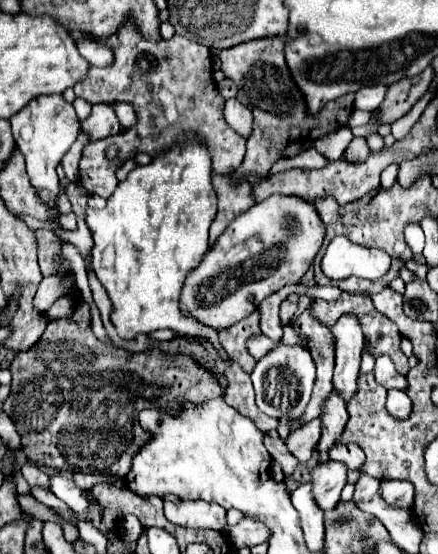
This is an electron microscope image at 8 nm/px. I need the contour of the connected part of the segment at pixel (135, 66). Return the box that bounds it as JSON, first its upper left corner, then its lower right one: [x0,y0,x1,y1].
[74,23,246,199]

